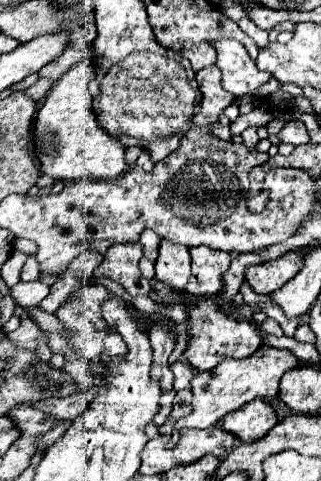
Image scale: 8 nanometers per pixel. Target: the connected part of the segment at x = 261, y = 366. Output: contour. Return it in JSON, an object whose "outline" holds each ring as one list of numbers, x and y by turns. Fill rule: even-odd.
{"outline":[[267,343,263,344,248,359,242,359,242,361,226,359,226,361,222,361,218,367,214,367,210,371,198,371,198,369,194,371,194,377,190,381,192,393,194,393,194,399,192,399,194,411,188,417,176,421,174,431,172,431,174,435,172,435,170,443,168,443,168,447,174,447,174,443,178,441,178,431,182,427,188,427,188,429,206,429,206,427,216,425,216,421,220,417,224,417,226,413,238,411,244,403,248,403,252,399,258,399,258,397,264,399,264,397,278,395,280,377,286,371,298,367,300,359,292,351,288,351,288,349,279,349]]}

